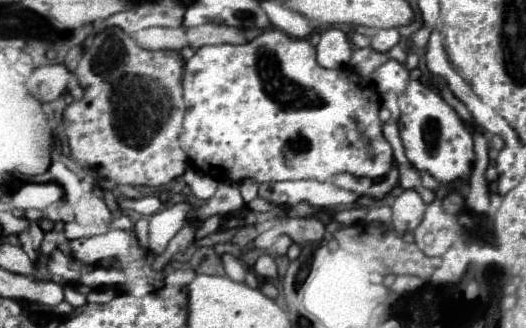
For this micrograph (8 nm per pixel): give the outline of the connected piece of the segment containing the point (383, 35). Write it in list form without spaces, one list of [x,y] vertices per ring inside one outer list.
[[[380,29],[374,37],[372,37],[372,49],[378,53],[388,53],[396,43],[400,41],[398,29]]]

